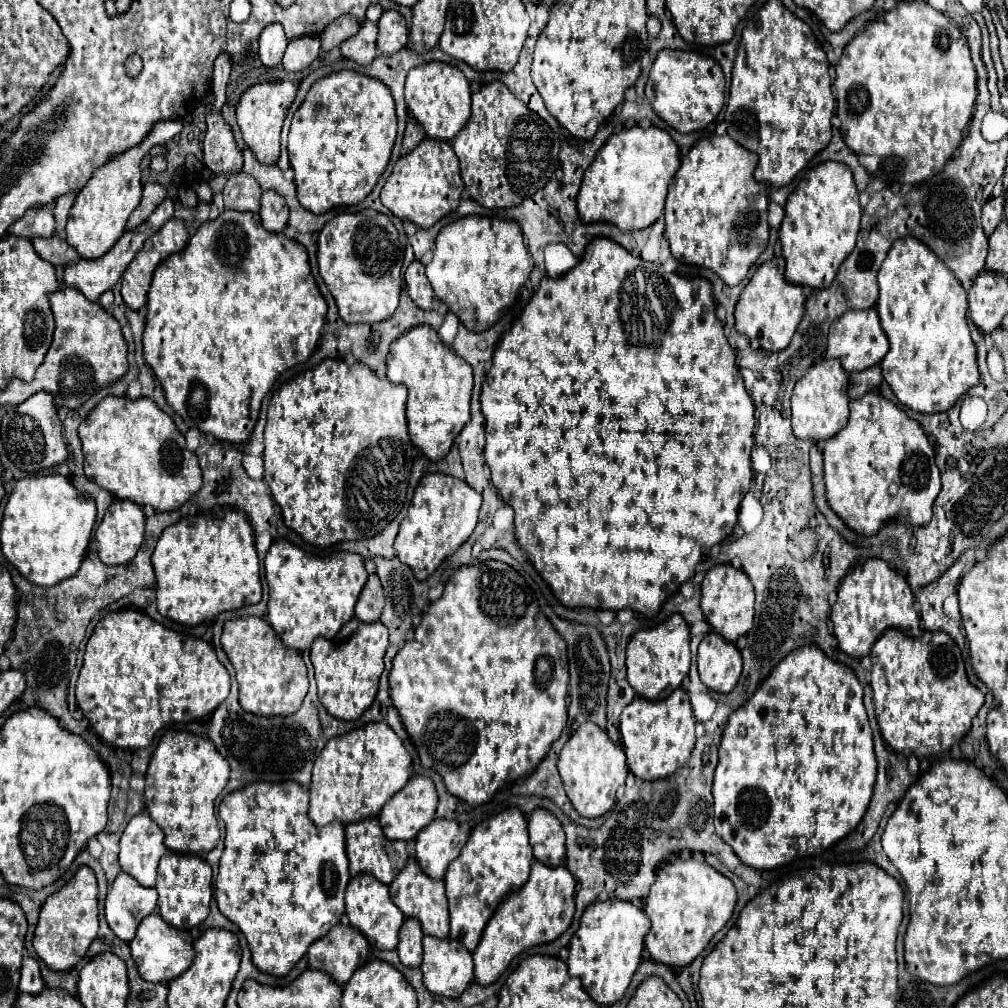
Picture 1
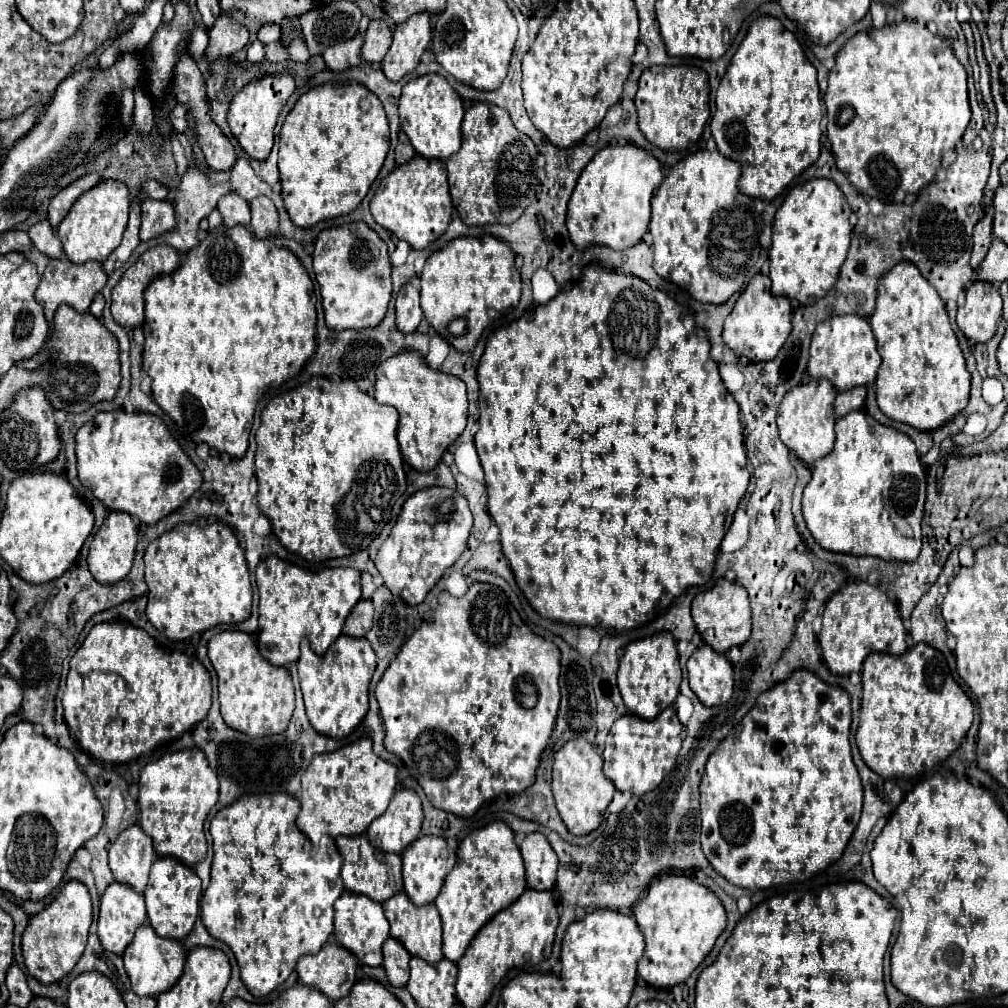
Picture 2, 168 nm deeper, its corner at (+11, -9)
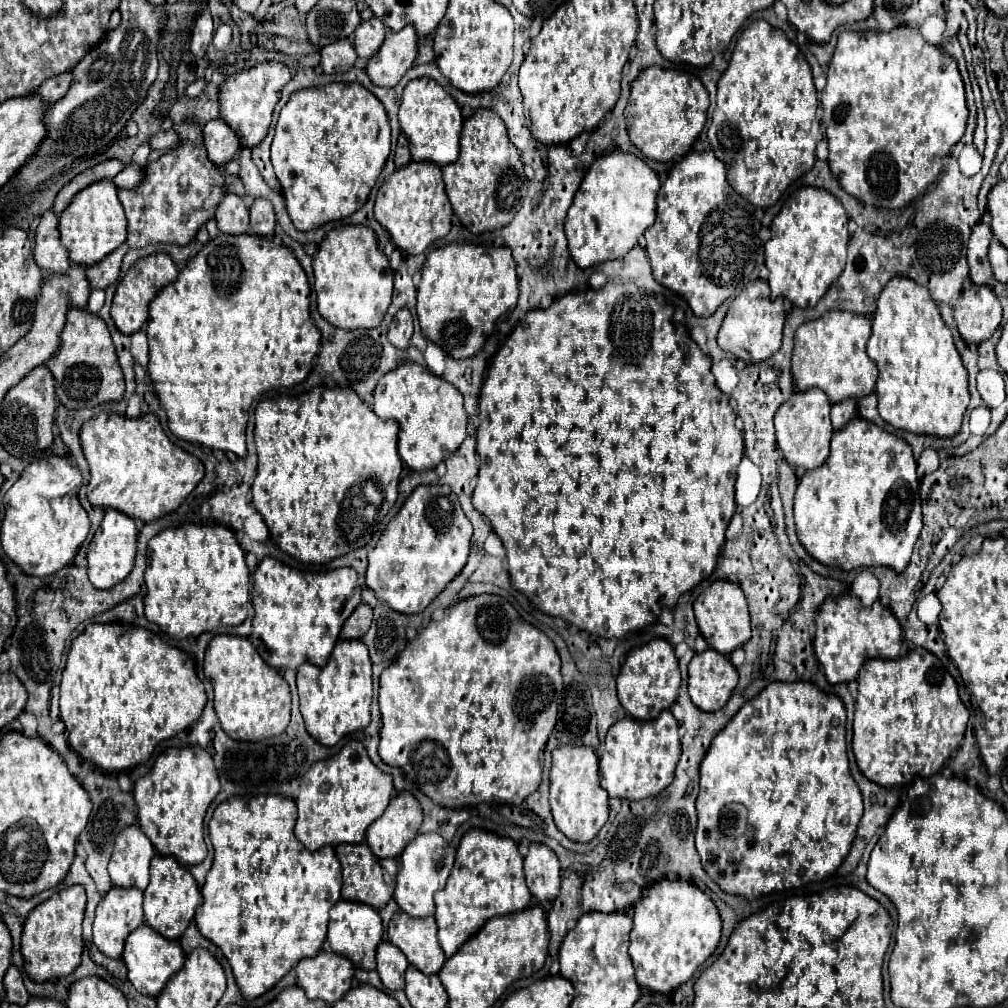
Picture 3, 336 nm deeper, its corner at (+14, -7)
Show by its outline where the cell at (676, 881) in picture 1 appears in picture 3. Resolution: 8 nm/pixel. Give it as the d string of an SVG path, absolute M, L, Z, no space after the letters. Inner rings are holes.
M662 879L650 885L636 903L632 919L630 957L638 985L650 991L670 993L686 983L720 941L722 921L718 909L712 899L690 881Z

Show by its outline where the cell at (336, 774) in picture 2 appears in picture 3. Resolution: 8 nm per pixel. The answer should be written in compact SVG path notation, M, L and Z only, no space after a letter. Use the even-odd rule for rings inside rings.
M350 741L334 757L322 759L306 771L300 779L298 821L294 835L310 849L320 849L322 845L336 847L338 843L362 843L364 831L374 823L388 807L388 801L394 795L392 777L380 771L360 741Z

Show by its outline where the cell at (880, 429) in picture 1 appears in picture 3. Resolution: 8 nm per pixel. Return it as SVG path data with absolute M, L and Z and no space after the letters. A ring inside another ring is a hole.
M854 417L842 429L834 431L828 459L802 475L794 497L794 521L800 543L806 551L824 565L840 567L844 571L858 567L884 565L894 571L904 571L910 563L910 555L918 533L922 529L920 509L920 479L916 475L916 461L910 445L892 435L868 419Z

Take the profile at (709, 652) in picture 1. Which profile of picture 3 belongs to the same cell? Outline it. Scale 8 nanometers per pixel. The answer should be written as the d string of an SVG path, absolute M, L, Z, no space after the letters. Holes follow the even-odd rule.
M714 649L696 653L688 665L688 693L702 711L718 711L738 685L736 667Z

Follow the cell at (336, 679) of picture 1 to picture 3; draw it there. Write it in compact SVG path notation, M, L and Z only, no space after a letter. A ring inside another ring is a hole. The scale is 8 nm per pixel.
M360 639L338 641L328 663L318 667L304 661L296 673L300 711L306 721L306 729L318 743L336 745L344 735L358 731L370 723L370 703L372 703L372 661L368 657L366 645Z

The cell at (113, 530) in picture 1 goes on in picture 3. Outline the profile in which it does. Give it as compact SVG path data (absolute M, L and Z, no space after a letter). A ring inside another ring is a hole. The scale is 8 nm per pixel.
M108 509L88 545L88 579L96 589L110 589L128 577L128 573L134 567L136 541L138 541L138 529L134 519L122 515L120 511Z

